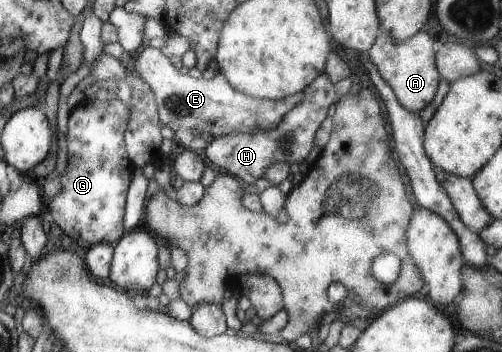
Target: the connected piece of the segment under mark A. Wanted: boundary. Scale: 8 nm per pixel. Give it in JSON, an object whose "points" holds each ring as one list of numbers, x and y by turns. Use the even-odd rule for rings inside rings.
{"points":[[420,31,406,41,396,41,392,35,379,32,378,39,366,54,408,111,418,113,434,99,441,75,438,75,439,69,436,69,434,63,434,41,427,32]]}

